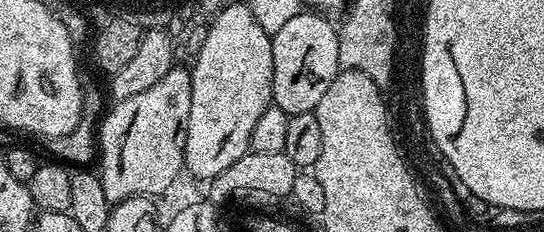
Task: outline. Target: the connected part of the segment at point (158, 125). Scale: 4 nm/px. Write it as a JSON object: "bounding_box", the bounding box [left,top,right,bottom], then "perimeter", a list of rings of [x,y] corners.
{"bounding_box":[98,68,192,203],"perimeter":[[[174,68],[158,80],[158,84],[150,84],[142,92],[129,98],[119,99],[116,107],[103,115],[98,126],[98,173],[102,180],[102,188],[106,188],[106,200],[117,203],[136,195],[157,196],[176,177],[180,170],[185,169],[184,145],[188,131],[188,117],[190,116],[190,100],[192,99],[192,76],[187,69]]]}

